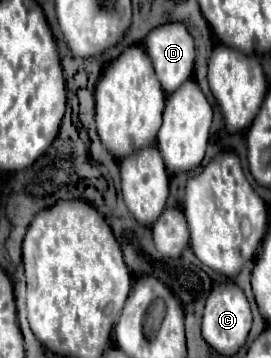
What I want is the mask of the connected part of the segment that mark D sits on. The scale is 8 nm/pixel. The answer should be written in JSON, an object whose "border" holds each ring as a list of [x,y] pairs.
{"border":[[[168,22],[156,26],[144,42],[152,58],[156,76],[166,94],[174,92],[184,80],[192,76],[194,68],[194,40],[184,24]]]}

